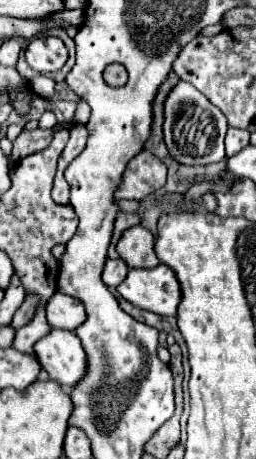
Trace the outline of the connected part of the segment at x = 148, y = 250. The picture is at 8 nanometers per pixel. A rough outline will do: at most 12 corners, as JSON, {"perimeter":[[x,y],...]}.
{"perimeter":[[123,231],[117,253],[129,269],[157,267],[153,233]]}

